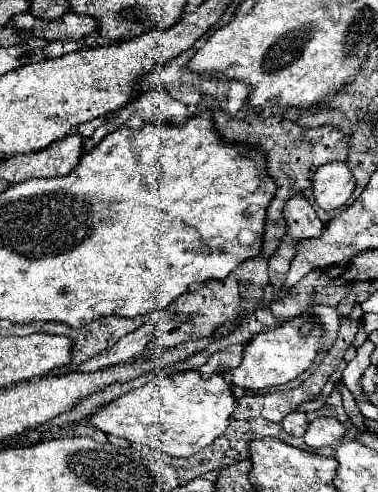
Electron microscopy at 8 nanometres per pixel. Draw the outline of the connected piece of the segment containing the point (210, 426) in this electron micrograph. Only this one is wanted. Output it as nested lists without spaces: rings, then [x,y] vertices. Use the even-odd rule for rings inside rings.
[[[181,371],[169,377],[155,377],[141,389],[133,389],[119,399],[99,407],[91,415],[91,423],[109,433],[127,439],[129,443],[147,445],[171,457],[191,457],[223,435],[229,417],[235,409],[235,397],[221,373],[211,379],[201,379],[197,371]]]

